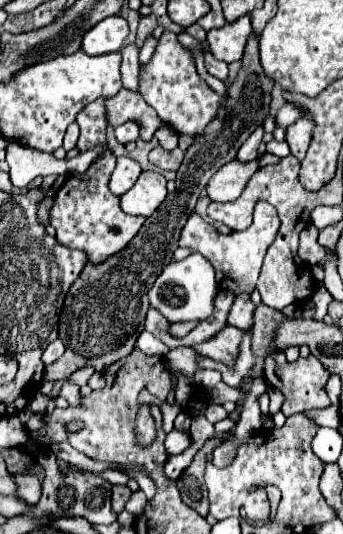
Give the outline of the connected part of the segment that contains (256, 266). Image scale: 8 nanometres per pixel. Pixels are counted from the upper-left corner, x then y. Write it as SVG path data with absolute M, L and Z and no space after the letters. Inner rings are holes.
M259 201L257 215L253 217L251 227L247 227L245 231L233 231L229 235L221 235L213 225L209 225L197 213L193 213L183 227L183 233L179 237L179 245L191 247L193 251L199 251L203 257L207 257L207 261L215 267L215 271L221 279L219 283L225 285L225 289L231 289L235 295L237 293L251 293L255 289L265 251L275 241L279 225L281 225L279 215L277 215L275 207L267 201Z

